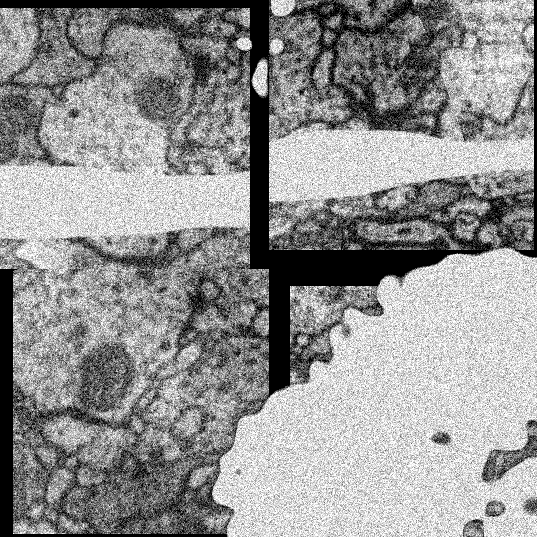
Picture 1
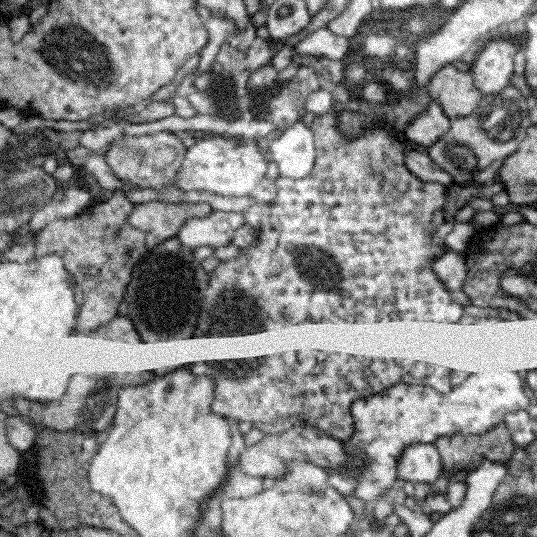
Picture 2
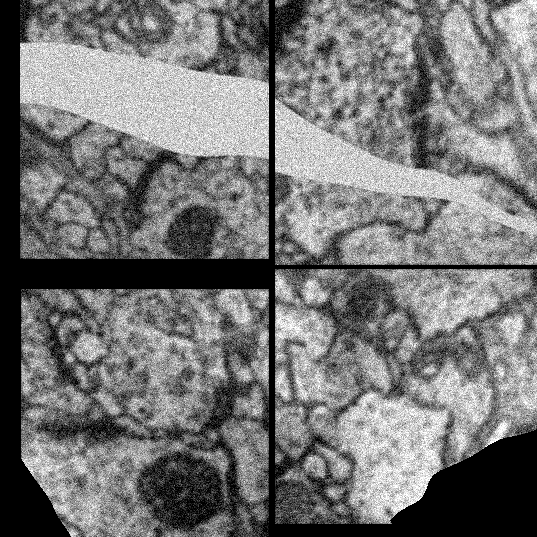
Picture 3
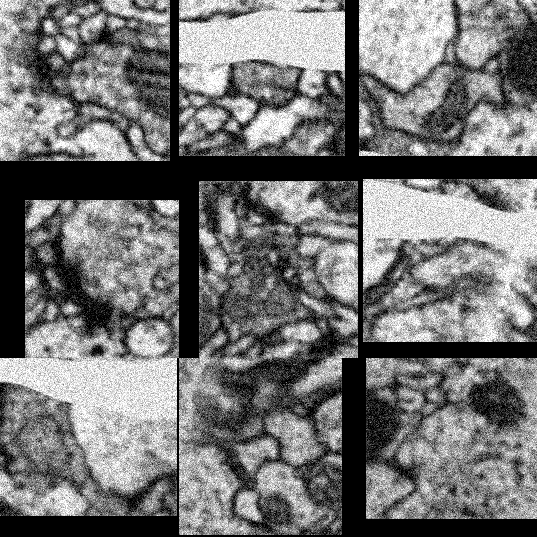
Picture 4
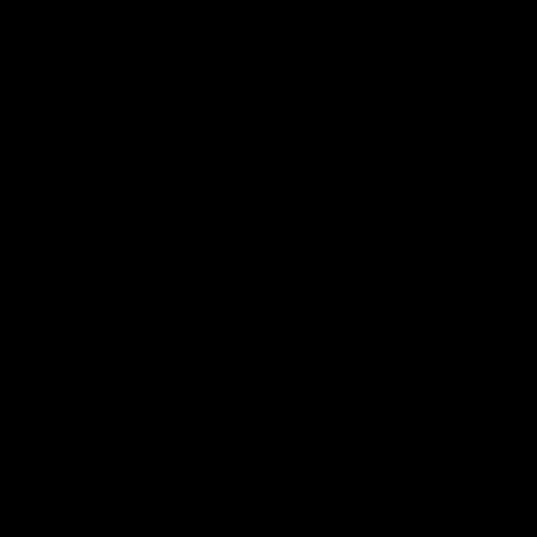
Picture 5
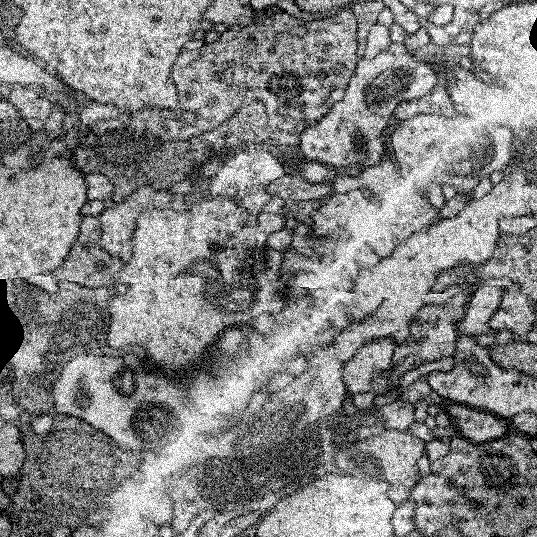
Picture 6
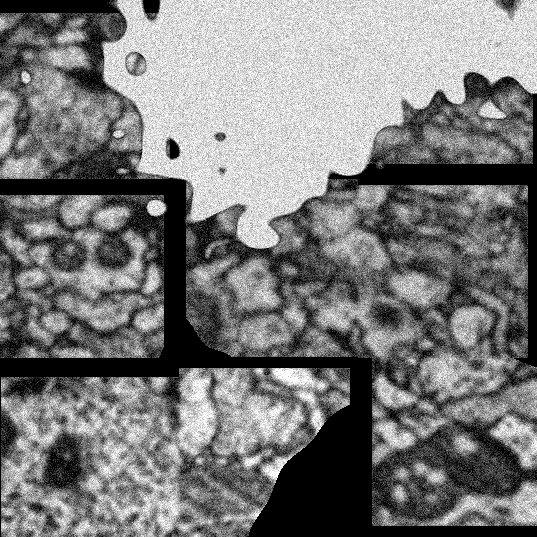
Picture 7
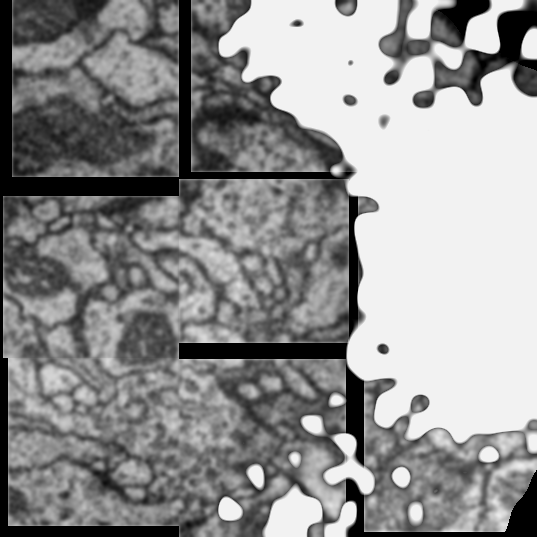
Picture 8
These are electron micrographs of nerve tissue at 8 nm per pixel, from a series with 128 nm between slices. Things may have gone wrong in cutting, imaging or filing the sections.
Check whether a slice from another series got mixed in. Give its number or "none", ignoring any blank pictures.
none

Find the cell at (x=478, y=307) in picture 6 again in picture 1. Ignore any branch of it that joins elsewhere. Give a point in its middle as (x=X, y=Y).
(x=401, y=195)

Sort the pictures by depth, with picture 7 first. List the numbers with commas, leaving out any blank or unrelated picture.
7, 2, 4, 3, 8, 1, 6

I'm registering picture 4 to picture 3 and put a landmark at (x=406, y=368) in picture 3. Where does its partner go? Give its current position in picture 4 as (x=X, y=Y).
(x=459, y=69)

